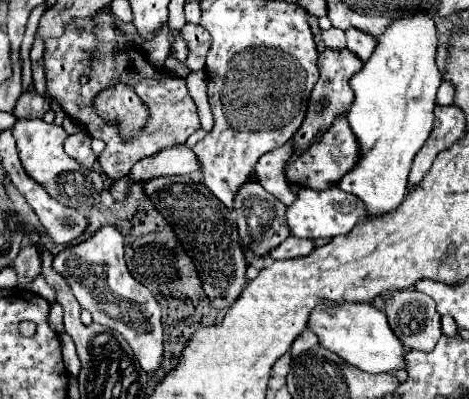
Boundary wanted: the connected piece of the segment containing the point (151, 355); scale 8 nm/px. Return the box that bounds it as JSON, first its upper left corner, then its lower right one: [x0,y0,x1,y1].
[53,227,163,373]

